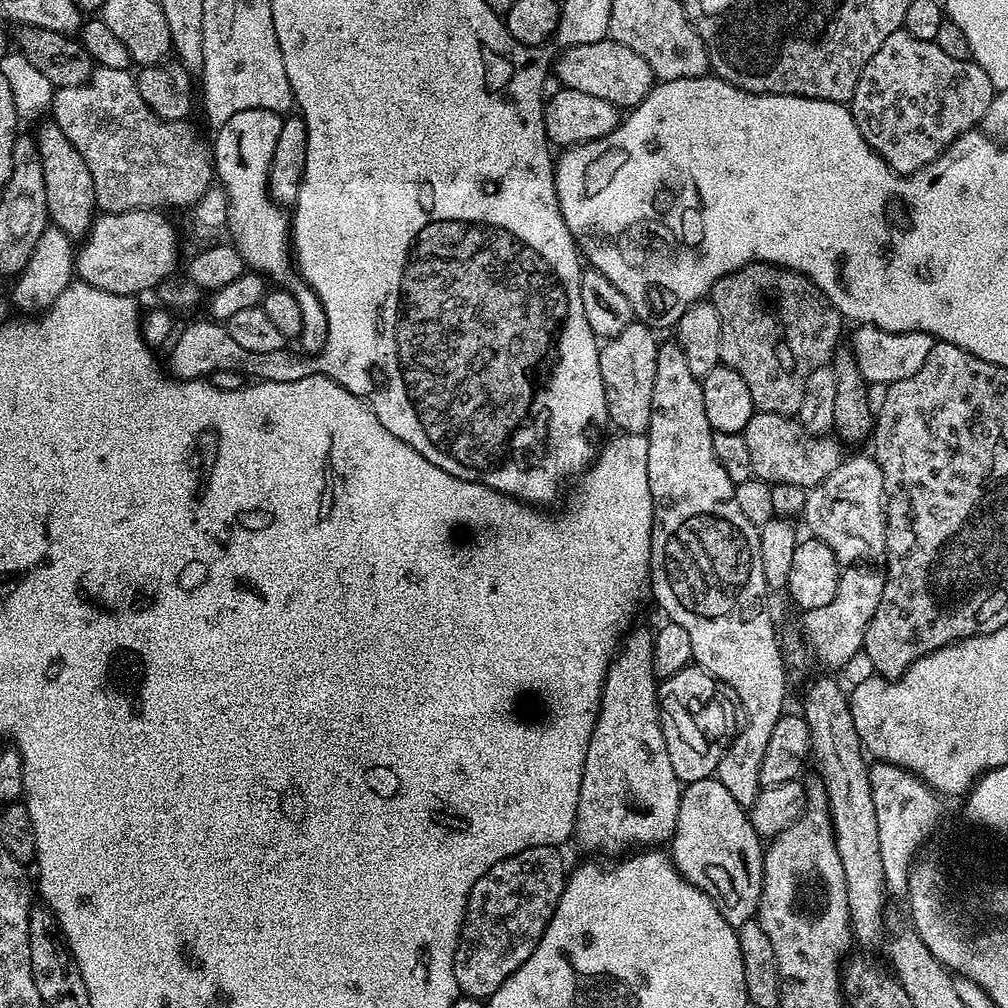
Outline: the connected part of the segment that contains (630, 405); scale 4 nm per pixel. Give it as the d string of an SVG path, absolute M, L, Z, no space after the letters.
M630 322L600 348L600 369L606 390L608 418L624 434L644 434L650 426L654 378L656 377L657 333L647 324Z

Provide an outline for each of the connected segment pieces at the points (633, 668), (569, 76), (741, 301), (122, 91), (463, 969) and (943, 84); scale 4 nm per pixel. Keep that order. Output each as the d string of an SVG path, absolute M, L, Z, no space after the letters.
M636 628L627 636L628 633L623 637L622 647L613 655L612 662L608 666L608 673L604 679L604 692L600 695L600 717L596 719L596 725L590 738L590 746L586 750L584 777L582 778L582 786L578 794L574 840L575 843L585 844L592 852L596 852L601 848L604 852L620 852L616 854L624 854L629 850L639 849L641 846L664 846L671 841L673 834L676 832L676 819L678 818L682 781L674 774L674 766L670 766L670 754L666 754L666 738L662 734L662 726L660 725L658 677L652 670L653 633L651 631L647 632L644 628Z
M614 39L579 44L563 49L559 54L556 76L563 87L582 90L582 94L594 94L596 98L606 98L621 110L637 108L654 87L654 77L646 58L642 58L642 54L634 54L630 46L622 46Z
M747 264L736 272L727 272L712 288L710 303L718 310L722 326L720 364L742 374L750 390L755 411L795 417L806 396L806 382L814 370L825 367L837 351L842 317L836 307L801 272L781 268L779 264Z
M97 67L87 84L61 88L52 97L51 119L86 158L94 178L96 203L104 212L129 212L135 208L188 208L195 206L214 184L214 152L183 120L163 120L138 94L136 76L129 70Z
M551 844L534 846L514 854L510 858L502 858L470 890L468 909L464 912L464 925L460 927L460 941L456 944L454 954L454 978L458 982L461 993L466 996L487 998L494 996L498 986L534 954L546 926L556 909L556 903L564 892L566 867L560 857L561 849Z
M901 30L890 34L890 38L878 46L870 62L866 62L858 78L858 86L854 86L850 111L858 130L869 144L875 146L877 154L894 171L911 174L928 167L962 133L977 127L983 121L993 95L994 89L986 70L982 70L975 60L950 58L934 40L914 38L909 32Z

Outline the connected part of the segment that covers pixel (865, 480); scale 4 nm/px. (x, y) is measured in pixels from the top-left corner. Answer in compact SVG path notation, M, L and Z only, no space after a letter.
M871 455L851 456L841 460L838 470L821 484L807 489L808 497L802 513L802 520L812 531L809 533L834 550L841 566L872 562L876 555L879 557L883 553L886 538L882 470Z

